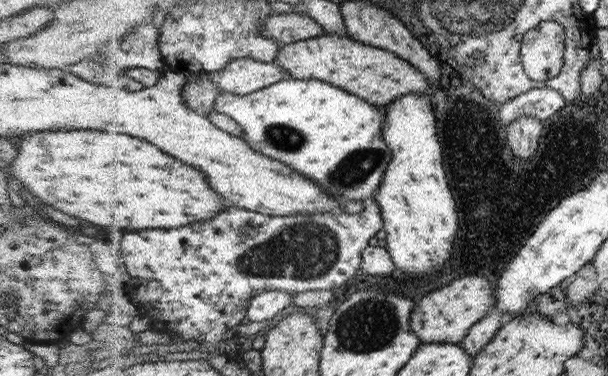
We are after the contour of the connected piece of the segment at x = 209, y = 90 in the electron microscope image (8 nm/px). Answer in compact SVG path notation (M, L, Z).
M239 58L232 60L224 70L220 72L202 72L202 73L187 73L188 84L184 88L184 101L195 111L200 114L210 114L216 106L216 98L221 91L231 92L239 95L248 95L260 90L264 90L269 86L278 84L283 80L293 78L292 72L280 63L264 62L255 58Z

